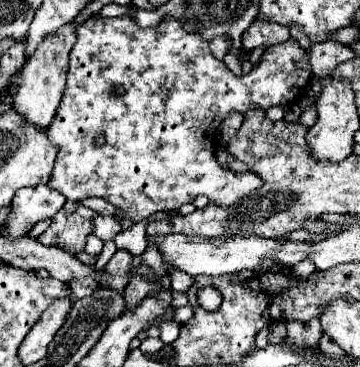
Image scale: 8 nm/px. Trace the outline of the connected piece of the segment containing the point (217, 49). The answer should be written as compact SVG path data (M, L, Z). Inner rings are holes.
M227 35L219 36L210 42L212 54L219 60L223 60L227 53L227 47L230 44L230 37Z

